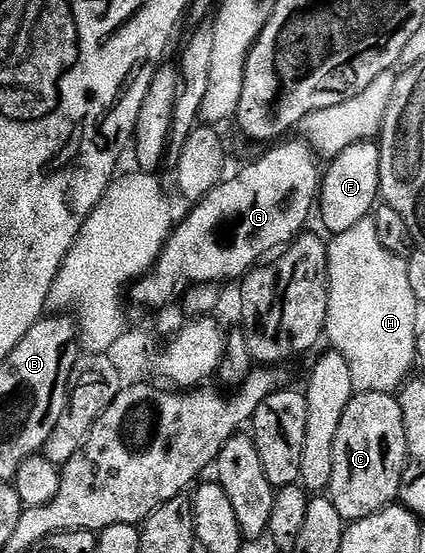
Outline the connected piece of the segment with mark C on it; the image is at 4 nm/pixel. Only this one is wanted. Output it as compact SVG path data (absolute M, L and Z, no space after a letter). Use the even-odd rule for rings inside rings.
M354 394L353 400L339 421L339 434L335 437L335 469L331 469L331 485L327 497L339 509L339 517L346 521L366 519L390 506L401 494L401 479L405 475L405 464L409 462L409 442L403 425L403 409L392 394Z

